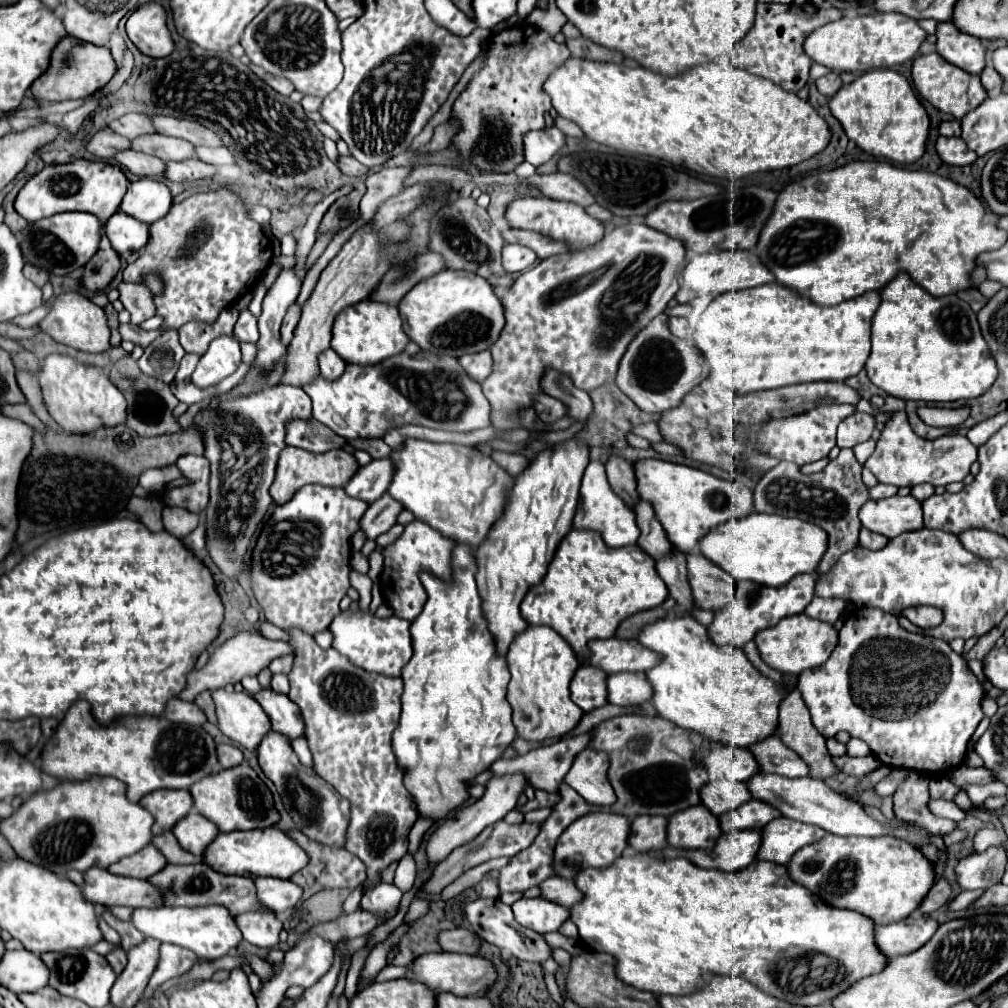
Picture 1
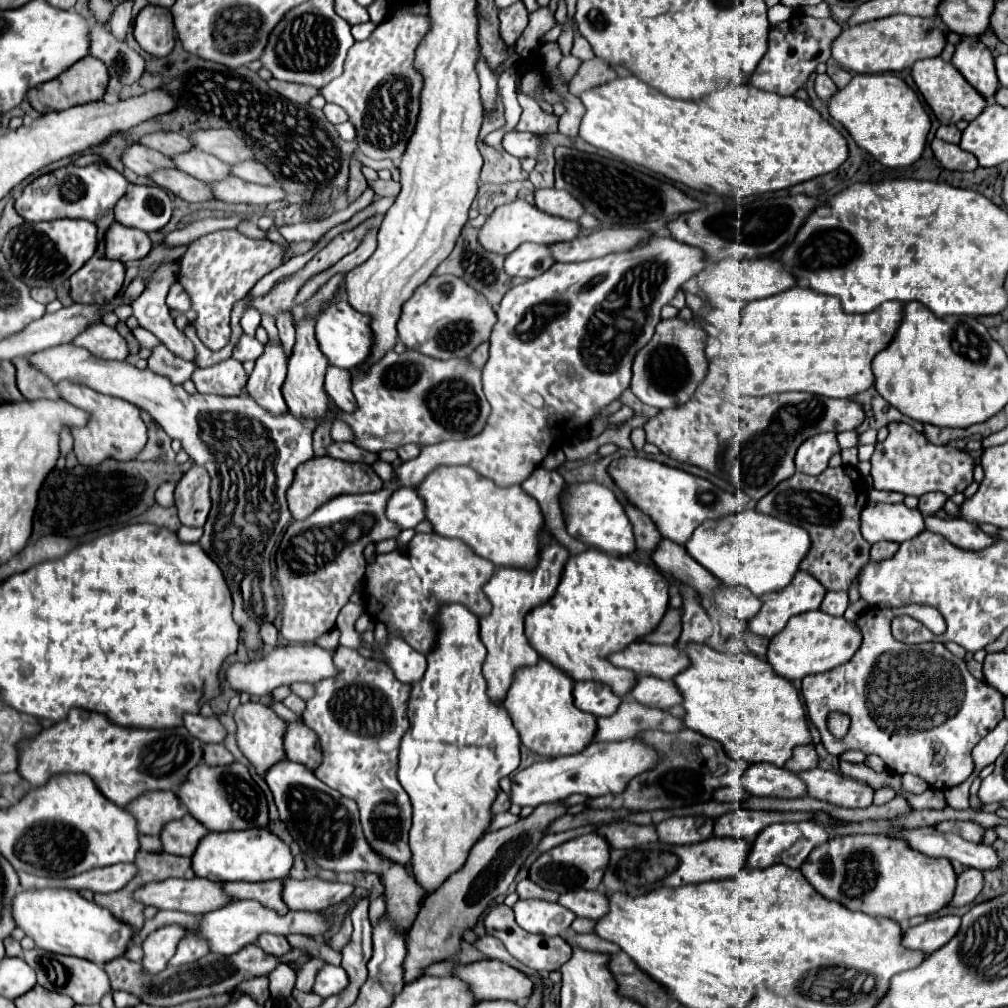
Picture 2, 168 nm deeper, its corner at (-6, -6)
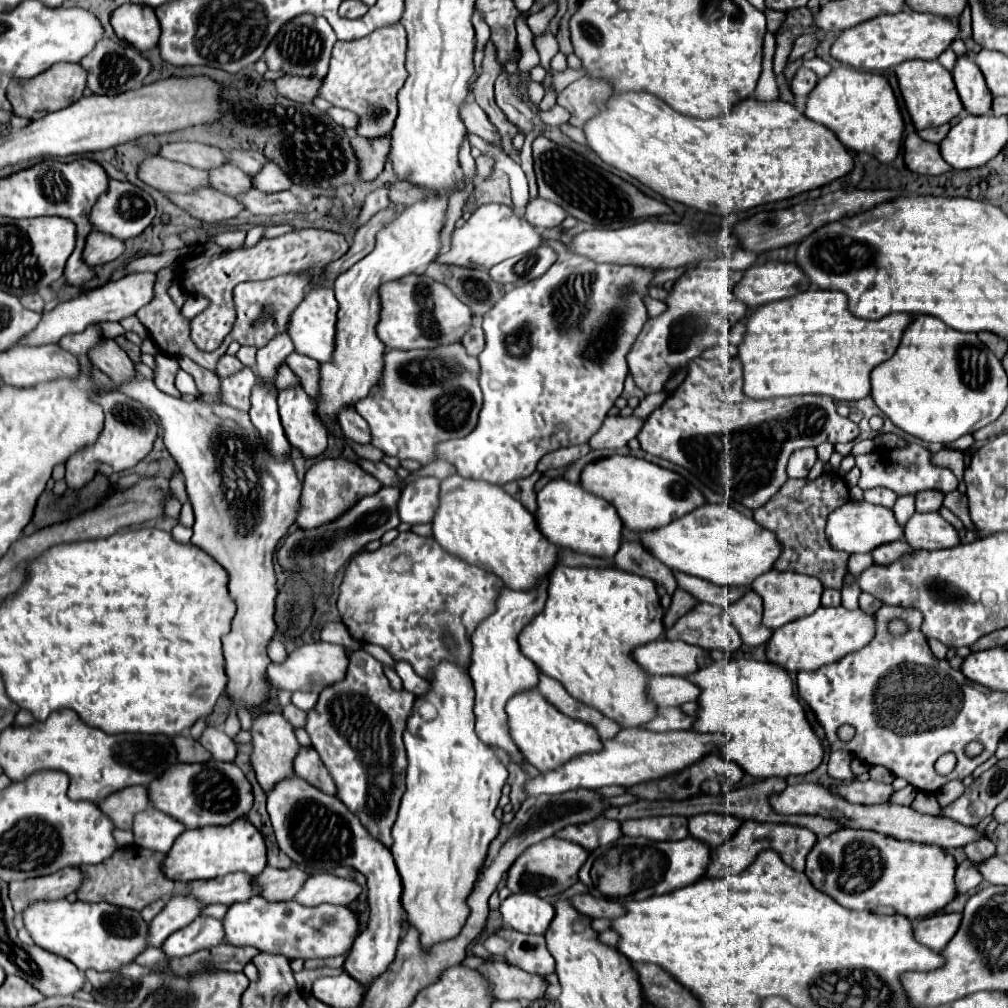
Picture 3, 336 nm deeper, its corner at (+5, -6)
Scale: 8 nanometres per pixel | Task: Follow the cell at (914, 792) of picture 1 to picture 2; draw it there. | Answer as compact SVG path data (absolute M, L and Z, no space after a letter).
M966 821L966 827L964 827L960 835L968 839L968 841L974 841L974 843L978 843L980 839L982 839L982 835L984 835L984 827L980 827L980 825L976 825L976 823L970 823L970 821Z

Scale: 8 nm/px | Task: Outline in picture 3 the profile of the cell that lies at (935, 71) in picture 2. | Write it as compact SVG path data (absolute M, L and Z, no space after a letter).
M905 61L895 67L895 73L897 73L905 107L917 131L925 127L933 127L933 125L937 127L949 123L953 117L957 117L963 111L953 77L939 61Z

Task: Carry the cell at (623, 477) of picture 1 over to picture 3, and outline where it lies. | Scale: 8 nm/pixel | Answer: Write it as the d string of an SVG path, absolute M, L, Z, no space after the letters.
M623 541L621 549L613 557L613 561L615 561L617 569L639 575L639 577L647 577L647 579L655 581L657 587L661 587L669 595L673 595L673 591L677 589L673 571L667 565L663 565L659 559L649 555L649 551L645 547L641 547L639 543Z

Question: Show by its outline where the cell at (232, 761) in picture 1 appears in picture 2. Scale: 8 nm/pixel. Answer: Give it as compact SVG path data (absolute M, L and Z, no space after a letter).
M220 743L204 745L204 763L206 765L230 765L232 761L234 761L234 757L224 745L220 745Z

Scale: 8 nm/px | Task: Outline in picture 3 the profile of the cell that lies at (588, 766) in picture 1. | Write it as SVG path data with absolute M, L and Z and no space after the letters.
M623 729L619 735L611 741L603 741L603 751L575 757L563 767L549 771L549 773L539 773L535 779L527 781L525 791L527 795L557 795L565 793L577 787L585 789L599 789L605 785L623 785L623 787L633 787L645 781L655 781L661 777L667 777L671 773L677 773L693 763L697 763L703 755L717 753L725 743L729 741L727 735L723 733L697 733L693 729L689 731L649 731L649 729Z

